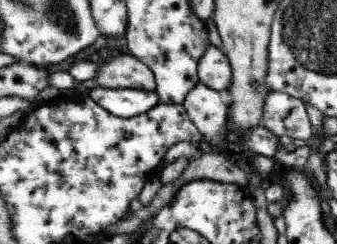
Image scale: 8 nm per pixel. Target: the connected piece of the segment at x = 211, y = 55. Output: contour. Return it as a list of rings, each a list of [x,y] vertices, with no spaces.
[[[210,45],[197,64],[199,82],[216,91],[227,90],[231,85],[232,69],[222,48]]]

